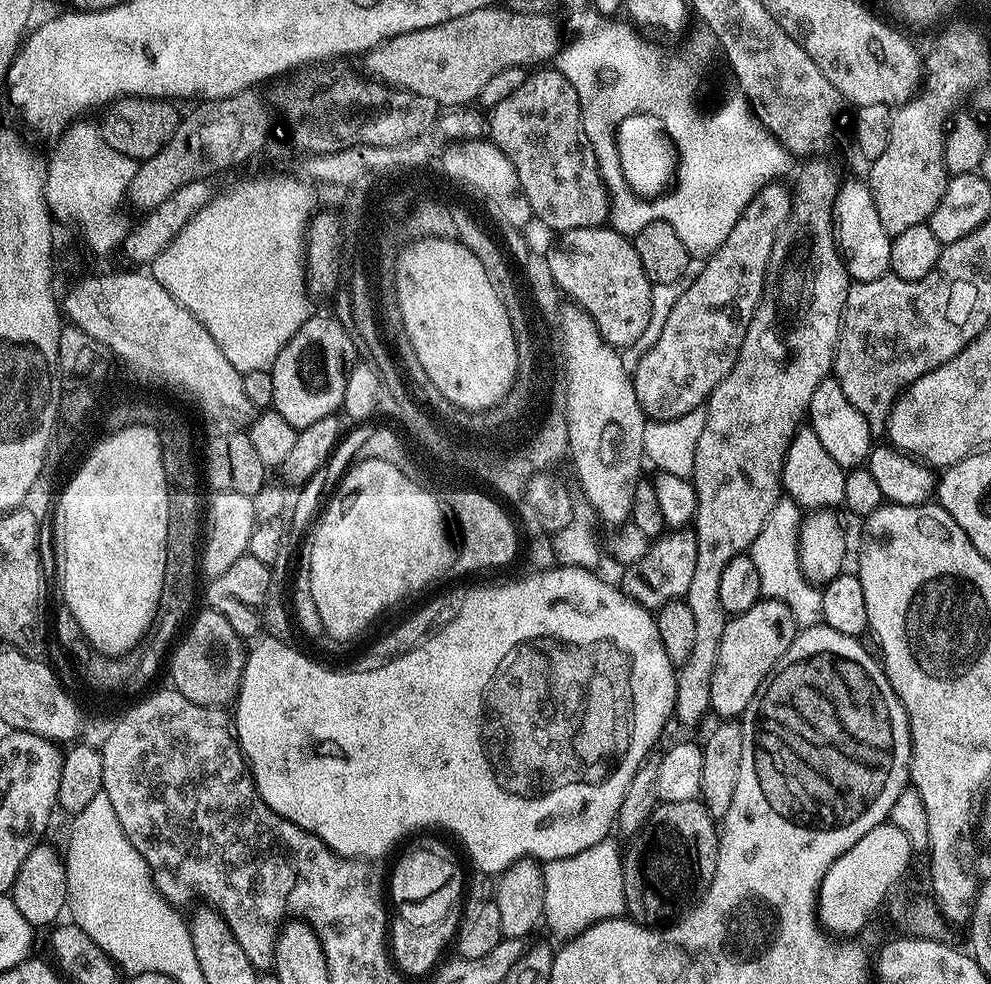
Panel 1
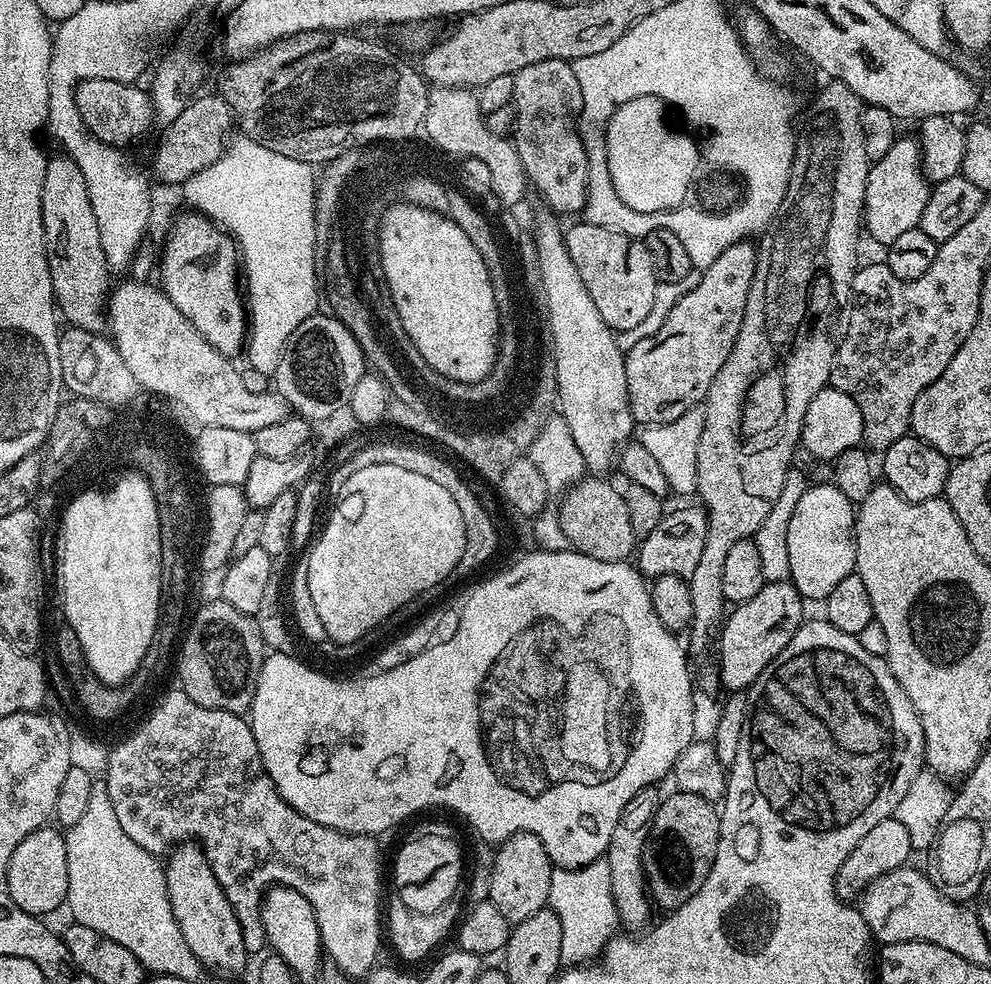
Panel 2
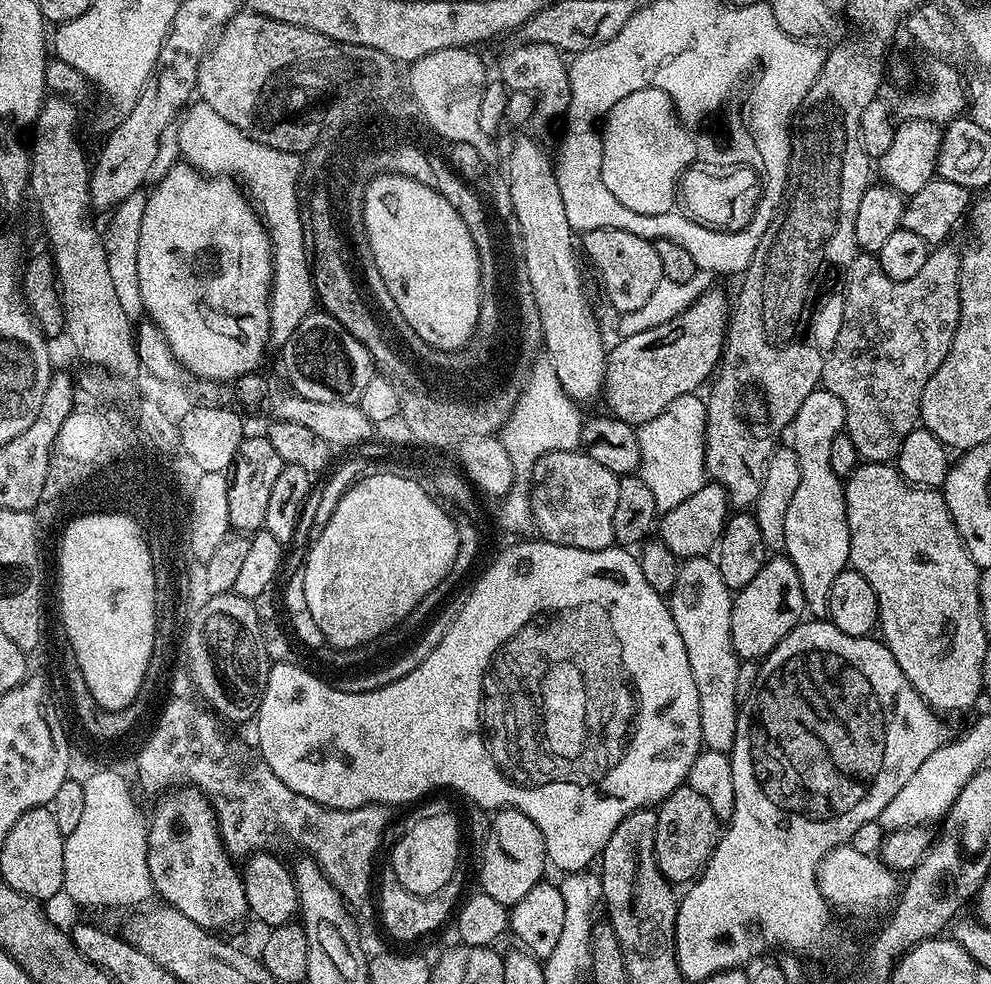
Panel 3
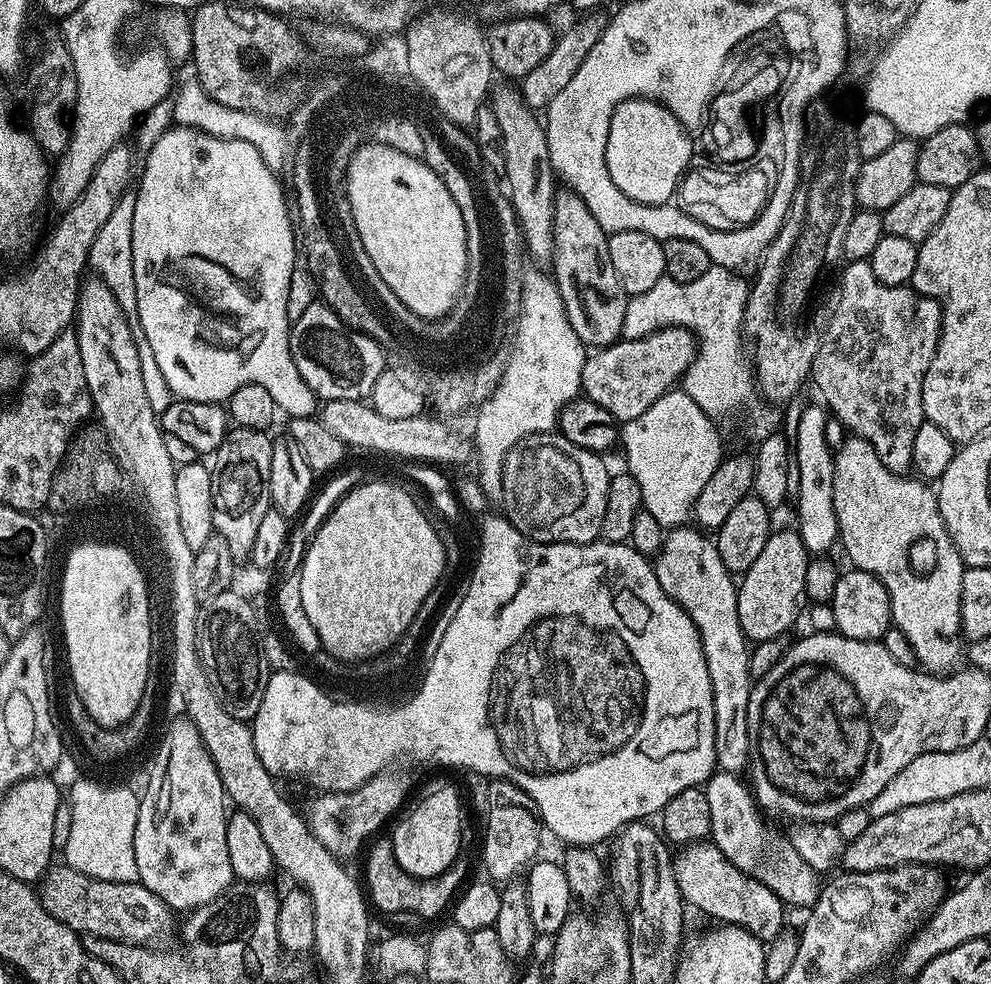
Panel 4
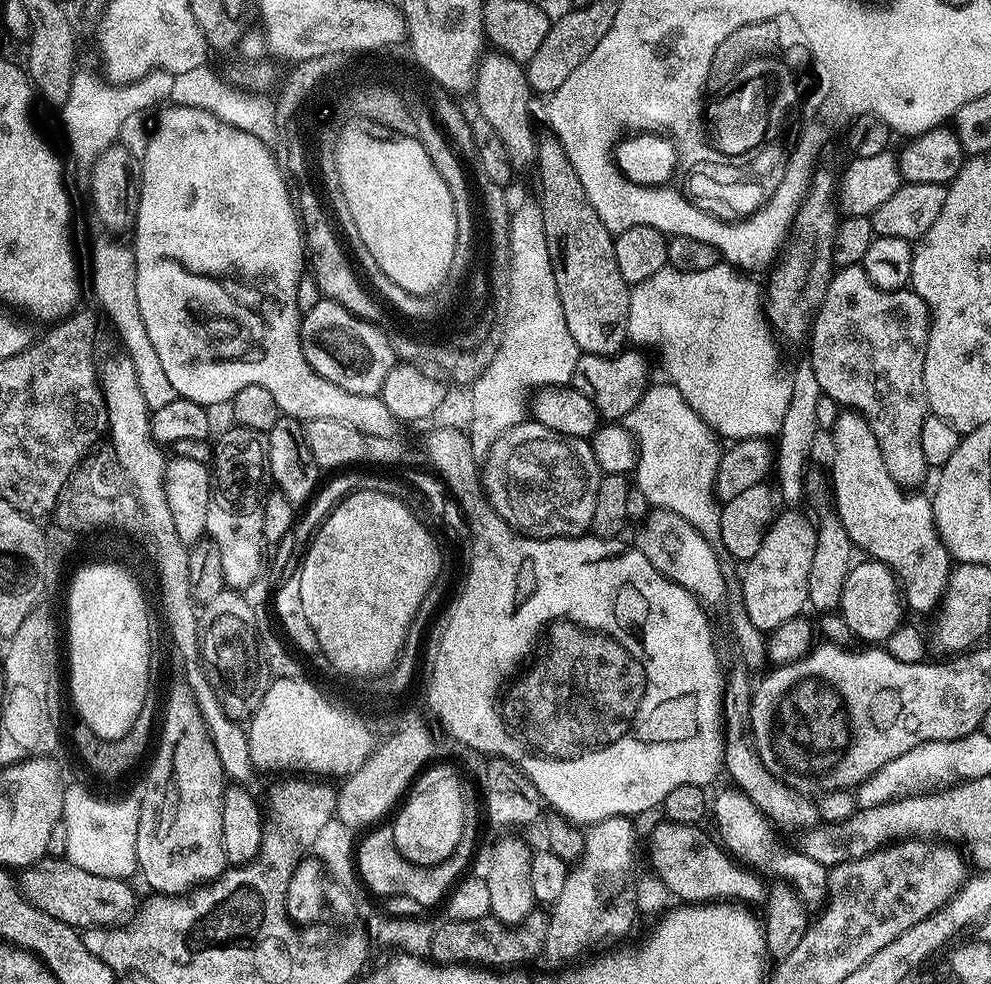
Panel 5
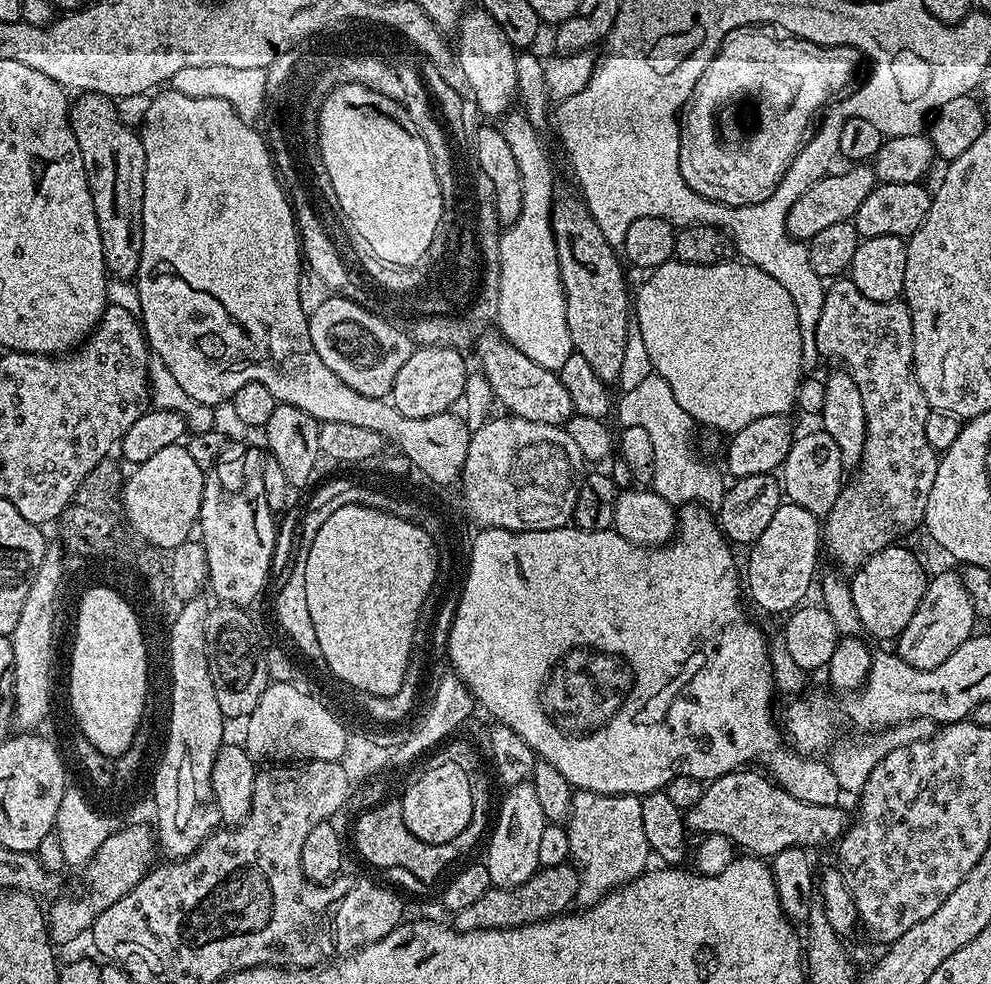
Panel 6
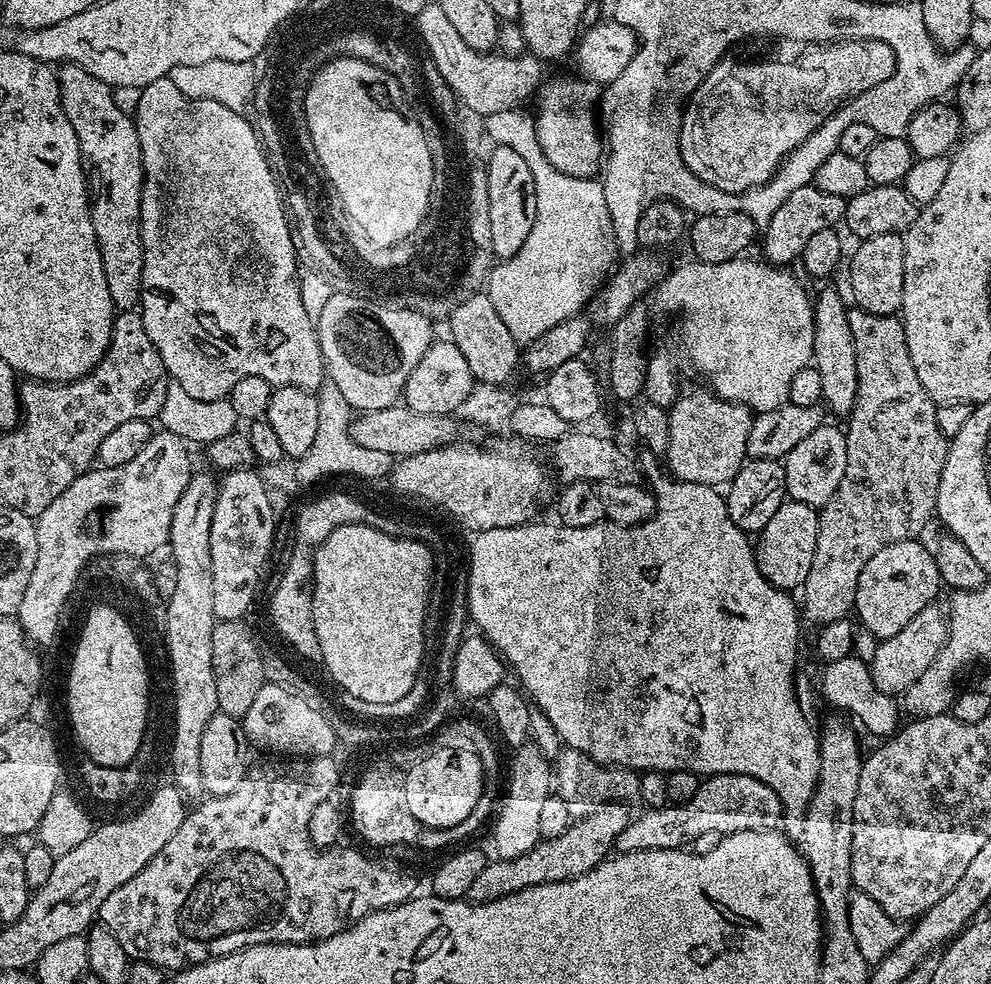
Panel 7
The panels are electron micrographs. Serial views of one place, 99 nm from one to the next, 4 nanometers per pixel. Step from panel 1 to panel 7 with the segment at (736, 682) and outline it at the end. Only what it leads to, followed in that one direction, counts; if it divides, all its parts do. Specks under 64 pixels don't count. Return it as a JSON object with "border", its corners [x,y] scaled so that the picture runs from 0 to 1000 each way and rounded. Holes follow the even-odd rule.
{"border":[[[795,506],[792,507],[789,514],[785,514],[785,518],[781,518],[777,530],[773,530],[773,535],[765,542],[765,548],[761,553],[765,579],[773,587],[773,591],[777,591],[783,598],[792,600],[800,600],[799,598],[803,598],[803,600],[810,599],[813,583],[817,583],[817,571],[821,571],[821,555],[825,555],[826,534],[826,519],[817,513],[813,513],[812,510],[805,510]]]}

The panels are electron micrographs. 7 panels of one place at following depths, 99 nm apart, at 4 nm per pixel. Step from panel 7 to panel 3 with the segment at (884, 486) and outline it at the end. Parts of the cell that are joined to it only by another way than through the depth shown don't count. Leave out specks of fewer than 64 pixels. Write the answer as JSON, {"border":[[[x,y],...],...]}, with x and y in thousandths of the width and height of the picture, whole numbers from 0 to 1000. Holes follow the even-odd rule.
{"border":[[[954,246],[941,251],[934,270],[917,285],[899,285],[880,258],[866,258],[854,273],[856,294],[852,297],[852,326],[840,359],[835,359],[827,384],[834,397],[850,404],[850,413],[854,413],[852,434],[869,468],[903,468],[910,449],[914,449],[914,441],[928,431],[930,396],[934,396],[934,388],[938,388],[942,376],[951,372],[963,348],[965,332],[969,329],[970,257],[959,249]]]}

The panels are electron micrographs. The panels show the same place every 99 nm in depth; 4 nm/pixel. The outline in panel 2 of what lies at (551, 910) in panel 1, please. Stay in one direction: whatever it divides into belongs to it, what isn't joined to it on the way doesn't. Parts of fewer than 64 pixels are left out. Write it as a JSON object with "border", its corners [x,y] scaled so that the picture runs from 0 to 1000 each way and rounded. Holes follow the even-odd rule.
{"border":[[[606,872],[586,882],[558,881],[552,922],[567,937],[566,981],[584,982],[600,977],[610,960],[623,950],[626,934],[616,904],[616,880]]]}

